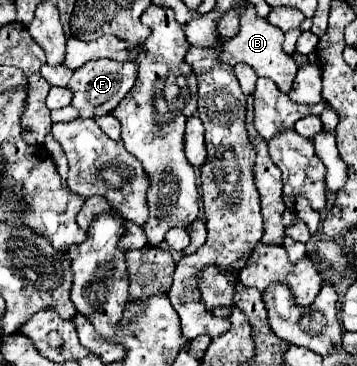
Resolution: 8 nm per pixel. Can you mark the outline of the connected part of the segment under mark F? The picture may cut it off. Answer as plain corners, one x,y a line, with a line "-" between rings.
111,59
89,61
83,67
75,69
67,87
73,91
71,105
79,111
79,119
101,117
101,115
111,113
117,107
117,103
135,85
135,75
137,75
137,69
133,67
133,63
117,63
117,61
111,61

